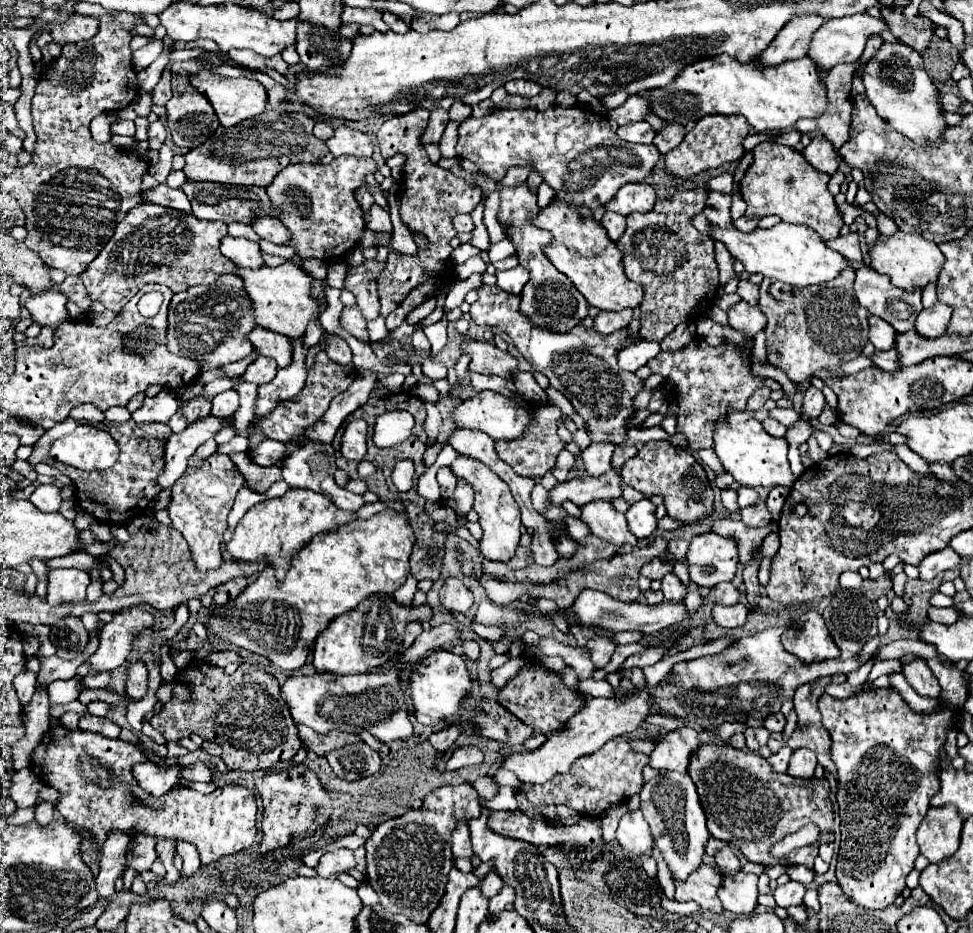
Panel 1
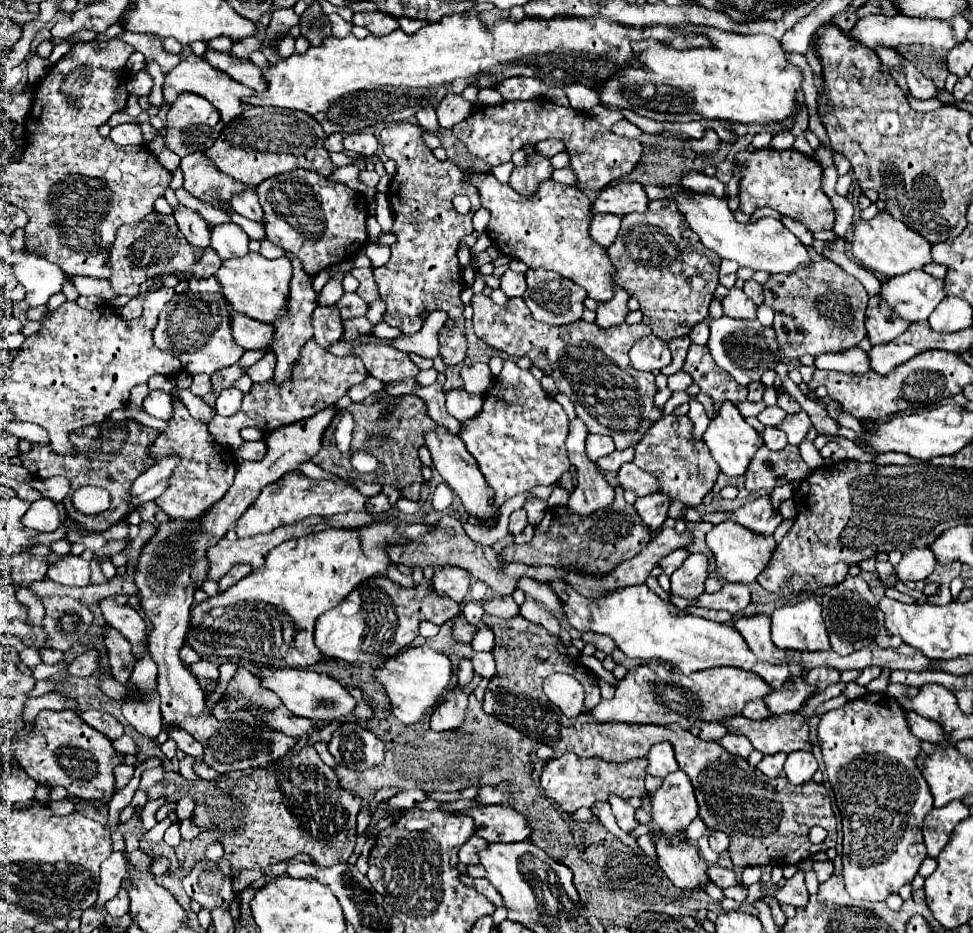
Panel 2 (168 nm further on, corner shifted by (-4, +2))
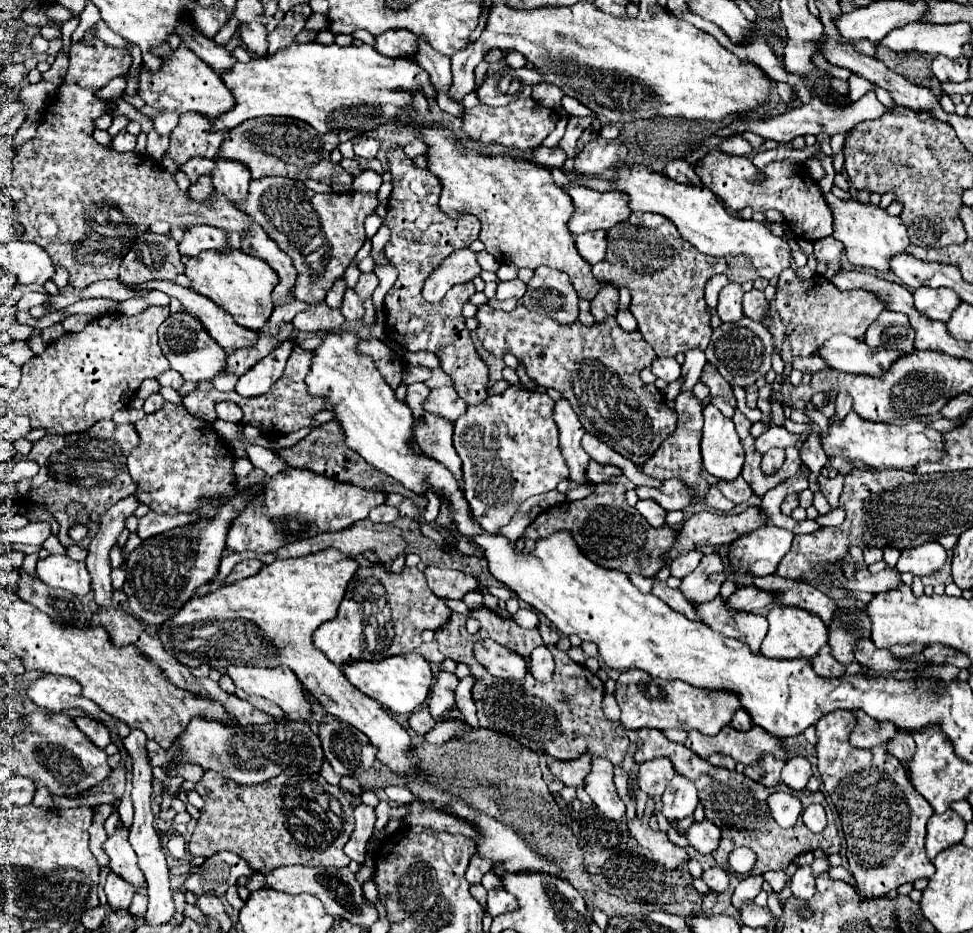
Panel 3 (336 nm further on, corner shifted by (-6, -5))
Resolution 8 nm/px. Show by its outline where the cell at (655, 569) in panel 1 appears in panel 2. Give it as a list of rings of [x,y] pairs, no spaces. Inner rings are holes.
[[[676,550],[676,552],[672,552],[670,556],[662,558],[658,566],[662,568],[662,572],[664,572],[664,574],[668,574],[668,576],[670,576],[674,570],[678,570],[678,568],[682,566],[682,562],[684,562],[688,556],[690,556],[690,552],[688,552],[688,550]]]

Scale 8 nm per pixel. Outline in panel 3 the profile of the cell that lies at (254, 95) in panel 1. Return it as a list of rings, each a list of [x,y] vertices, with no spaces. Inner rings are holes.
[[[180,45],[170,57],[162,57],[162,69],[158,73],[150,75],[142,69],[138,95],[146,101],[146,105],[158,111],[196,111],[210,119],[216,119],[236,107],[236,99],[232,91],[222,83],[220,75],[216,75],[206,63],[200,63],[200,59],[186,45]]]

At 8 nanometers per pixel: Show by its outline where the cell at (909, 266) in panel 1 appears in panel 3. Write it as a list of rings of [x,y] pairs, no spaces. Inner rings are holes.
[[[826,193],[824,197],[834,215],[834,237],[844,243],[848,261],[856,267],[870,267],[878,273],[890,273],[892,257],[906,253],[906,247],[910,245],[904,223],[870,203],[862,205],[858,201],[842,201],[832,193]]]

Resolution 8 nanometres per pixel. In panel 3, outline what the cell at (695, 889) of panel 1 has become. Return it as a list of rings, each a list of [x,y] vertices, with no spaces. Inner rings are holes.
[[[648,799],[646,811],[644,811],[644,819],[642,819],[642,821],[638,821],[638,819],[630,821],[630,835],[632,835],[642,847],[646,847],[646,849],[650,851],[650,855],[652,855],[654,861],[658,861],[658,863],[664,865],[666,869],[674,871],[674,869],[682,867],[684,863],[688,863],[690,857],[688,857],[686,849],[674,845],[664,831],[652,831],[652,829],[648,827],[648,819],[650,819],[652,811],[654,811],[654,801]]]

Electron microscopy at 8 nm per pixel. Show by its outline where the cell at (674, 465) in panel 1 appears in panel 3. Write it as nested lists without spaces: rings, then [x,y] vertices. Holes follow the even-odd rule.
[[[680,393],[676,397],[676,413],[678,413],[678,427],[676,431],[654,451],[654,455],[638,465],[640,471],[644,471],[646,475],[654,477],[654,479],[680,479],[684,481],[692,491],[694,491],[694,497],[692,497],[692,505],[700,505],[706,497],[706,493],[710,491],[710,483],[702,477],[702,471],[704,471],[704,463],[702,463],[702,455],[700,455],[700,441],[702,441],[702,403],[692,395],[692,393]]]

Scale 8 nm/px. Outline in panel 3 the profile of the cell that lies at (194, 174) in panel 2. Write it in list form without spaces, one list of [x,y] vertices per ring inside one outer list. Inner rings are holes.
[[[196,157],[196,159],[190,159],[188,163],[184,163],[180,169],[186,173],[186,177],[196,183],[202,175],[208,175],[214,171],[216,167],[216,161],[214,159],[204,159],[204,157]]]

